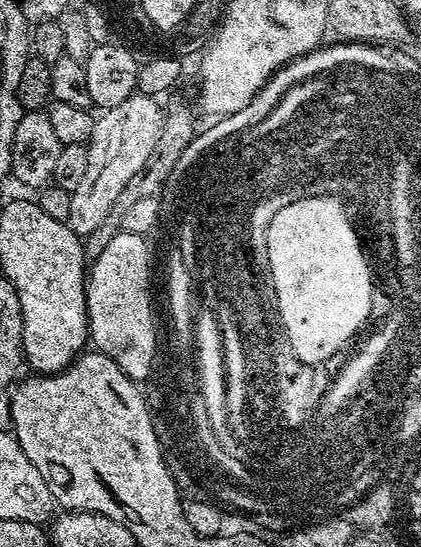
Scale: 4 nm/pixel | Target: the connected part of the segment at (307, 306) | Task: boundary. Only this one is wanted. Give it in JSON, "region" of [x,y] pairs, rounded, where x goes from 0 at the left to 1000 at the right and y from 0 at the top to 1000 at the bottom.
{"region":[[[777,364],[715,367],[715,375],[663,386],[644,404],[634,422],[634,459],[648,473],[653,528],[696,631],[705,631],[705,645],[715,645],[724,660],[762,660],[762,653],[781,653],[791,638],[810,645],[819,629],[855,605],[857,592],[879,585],[891,501],[879,472],[857,457],[850,433],[848,419],[834,422],[829,411],[819,411],[819,389]]]}

